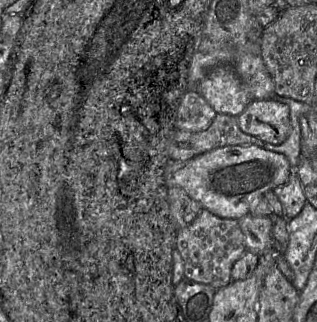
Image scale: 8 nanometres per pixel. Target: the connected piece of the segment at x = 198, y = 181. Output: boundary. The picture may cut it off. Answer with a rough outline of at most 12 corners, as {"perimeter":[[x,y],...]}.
{"perimeter":[[258,146],[169,161],[182,188],[228,219],[249,214],[295,171]]}

